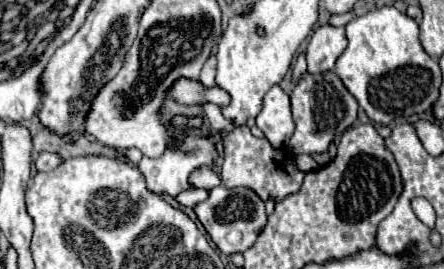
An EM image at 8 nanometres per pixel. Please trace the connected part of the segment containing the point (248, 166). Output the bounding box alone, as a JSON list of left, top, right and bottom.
[204,104,306,204]

